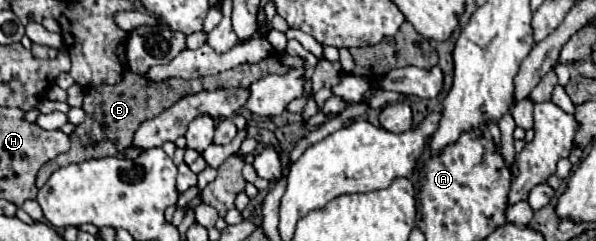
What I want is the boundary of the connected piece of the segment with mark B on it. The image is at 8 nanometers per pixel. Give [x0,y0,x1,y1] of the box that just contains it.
[37,70,205,188]

